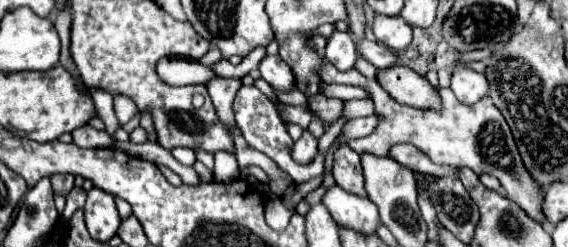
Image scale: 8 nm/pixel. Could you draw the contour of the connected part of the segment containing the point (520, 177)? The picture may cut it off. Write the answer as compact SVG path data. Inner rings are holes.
M326 58L322 62L322 66L318 68L318 76L326 84L342 82L342 84L364 86L372 94L372 100L376 106L374 114L382 120L378 122L376 130L370 136L348 142L348 146L354 148L358 154L368 152L374 156L384 156L384 154L388 154L388 150L394 144L400 144L400 142L414 144L434 164L466 166L466 168L474 170L476 174L488 172L488 174L496 176L502 184L502 188L506 190L508 200L516 202L532 220L538 220L540 224L546 222L546 216L542 212L542 200L544 200L542 188L526 170L504 116L498 112L498 108L494 108L494 102L488 96L482 98L478 104L466 106L456 100L456 96L450 88L438 88L440 96L442 96L442 112L422 112L418 108L408 108L404 104L398 104L376 80L374 80L374 84L370 84L370 80L362 80L362 76L358 76L358 70L354 70L354 68L342 72L336 66L332 66Z

